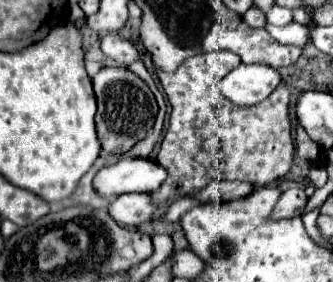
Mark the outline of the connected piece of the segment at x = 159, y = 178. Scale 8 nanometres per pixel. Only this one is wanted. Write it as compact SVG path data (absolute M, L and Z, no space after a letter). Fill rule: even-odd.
M122 158L116 164L104 166L96 176L94 176L94 188L100 196L110 198L110 196L120 196L124 192L152 192L158 190L166 180L166 170L148 158Z

